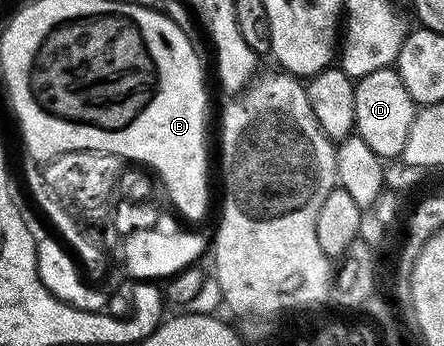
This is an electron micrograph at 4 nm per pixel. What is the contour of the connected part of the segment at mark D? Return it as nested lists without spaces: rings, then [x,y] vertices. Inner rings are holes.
[[[396,68],[371,71],[355,85],[355,133],[382,159],[397,159],[402,156],[415,114],[415,102],[407,95],[403,79]]]

